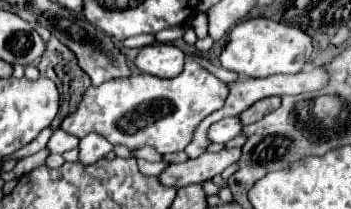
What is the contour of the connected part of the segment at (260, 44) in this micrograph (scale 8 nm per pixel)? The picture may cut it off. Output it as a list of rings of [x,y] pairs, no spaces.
[[[252,18],[236,24],[228,34],[228,44],[220,54],[226,70],[248,78],[266,78],[274,74],[296,74],[312,54],[312,38],[300,28],[286,26],[268,18]]]

